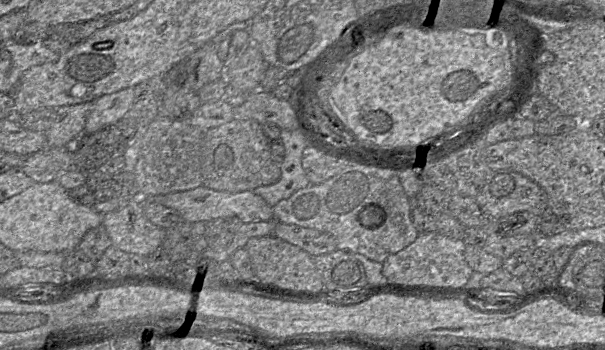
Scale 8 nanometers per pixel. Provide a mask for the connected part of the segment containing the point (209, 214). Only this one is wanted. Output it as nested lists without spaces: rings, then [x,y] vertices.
[[[200,186],[188,191],[173,192],[166,195],[150,197],[147,200],[153,200],[168,208],[174,209],[181,216],[182,220],[188,223],[207,222],[219,218],[238,218],[242,223],[251,223],[259,221],[268,221],[273,219],[273,207],[253,191],[243,191],[230,193],[227,191],[217,191],[205,186]]]

